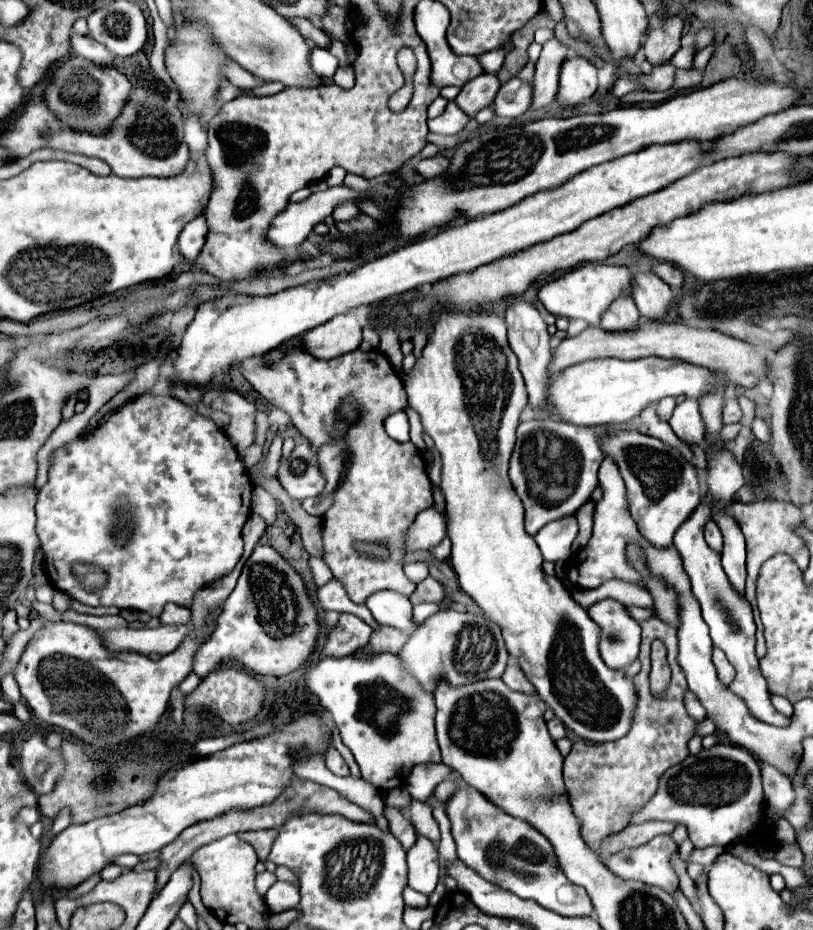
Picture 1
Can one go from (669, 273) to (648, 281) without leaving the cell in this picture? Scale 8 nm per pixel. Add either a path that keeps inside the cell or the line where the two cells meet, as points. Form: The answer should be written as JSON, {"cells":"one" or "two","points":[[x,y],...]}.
{"cells":"two","points":[[650,269],[675,291]]}

